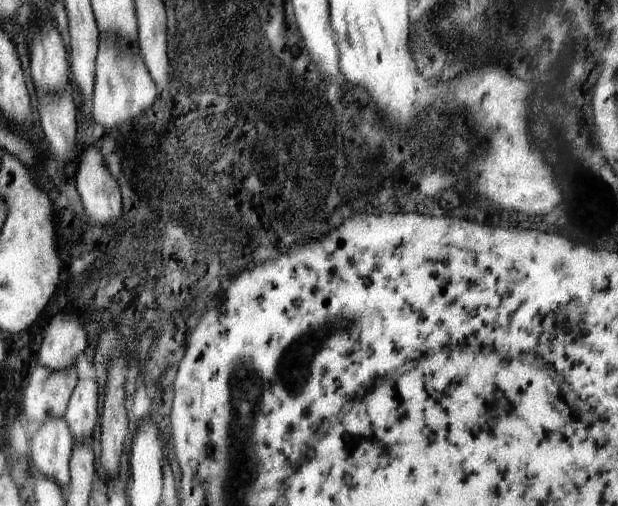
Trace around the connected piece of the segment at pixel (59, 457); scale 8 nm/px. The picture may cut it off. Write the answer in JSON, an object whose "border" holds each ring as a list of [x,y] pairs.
{"border":[[[63,416],[48,417],[38,428],[30,430],[30,456],[41,476],[54,479],[63,489],[69,483],[69,460],[75,444]]]}

